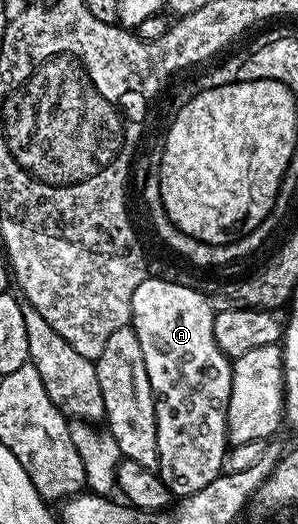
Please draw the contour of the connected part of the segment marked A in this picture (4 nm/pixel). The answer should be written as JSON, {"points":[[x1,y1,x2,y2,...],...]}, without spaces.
{"points":[[156,275,145,276,142,283,134,291,132,300,132,320,130,327,138,335,138,343,142,347,142,359,146,363,146,375,150,379,152,396,156,399,156,434,158,435,158,459,160,460,159,474,162,483,168,488,169,494,173,498,179,499,194,495,194,491,202,491,206,483,210,483,215,477,219,477,226,465,226,458,230,448,228,440,228,424,226,423,226,411,230,403,230,387,232,386,232,361,214,343,214,319,216,313,212,305,199,293,199,288,191,285,179,285,175,281,165,281,163,276]]}

